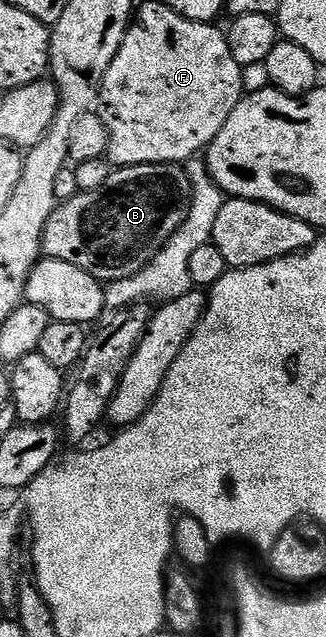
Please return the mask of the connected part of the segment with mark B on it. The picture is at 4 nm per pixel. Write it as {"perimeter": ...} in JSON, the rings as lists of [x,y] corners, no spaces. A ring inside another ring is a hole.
{"perimeter":[[[174,162],[122,166],[113,169],[110,180],[94,192],[79,192],[73,198],[61,201],[55,212],[46,220],[42,236],[42,254],[45,258],[66,260],[82,272],[90,272],[101,284],[130,278],[146,269],[149,262],[163,248],[186,220],[192,202],[193,184],[187,178],[183,165]]]}

